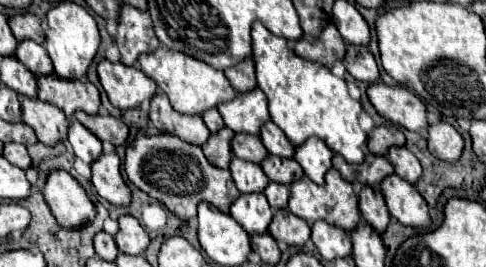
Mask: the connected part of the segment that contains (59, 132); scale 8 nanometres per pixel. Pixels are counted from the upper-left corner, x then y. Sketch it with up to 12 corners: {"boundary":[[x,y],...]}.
{"boundary":[[21,98],[23,120],[43,144],[67,136],[57,106]]}

